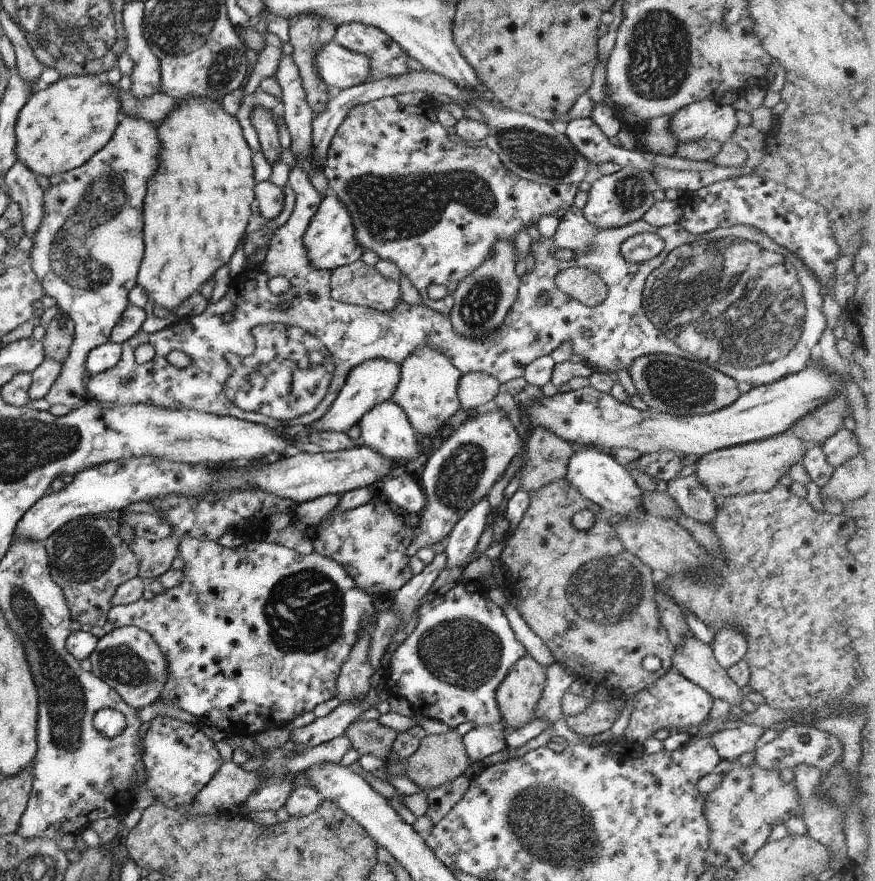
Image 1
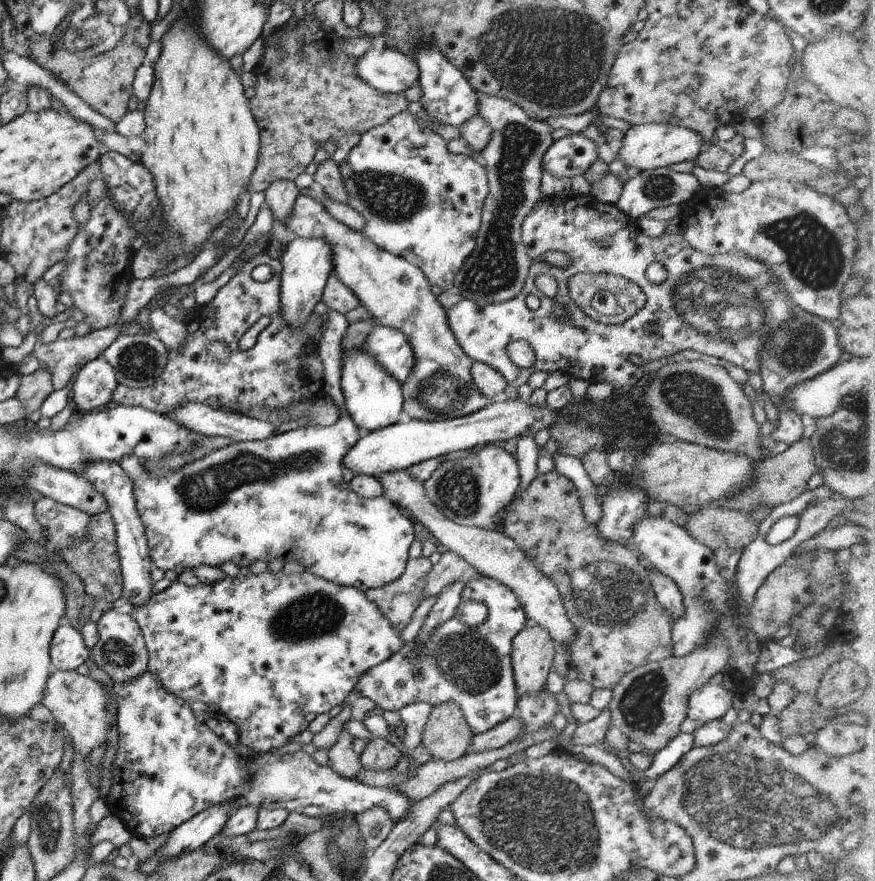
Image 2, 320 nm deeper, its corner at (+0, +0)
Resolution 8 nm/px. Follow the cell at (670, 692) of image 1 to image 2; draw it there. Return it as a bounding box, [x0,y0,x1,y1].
[686,683,733,722]

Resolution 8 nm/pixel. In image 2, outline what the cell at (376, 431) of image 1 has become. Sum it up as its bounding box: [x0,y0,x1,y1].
[340,344,402,433]

